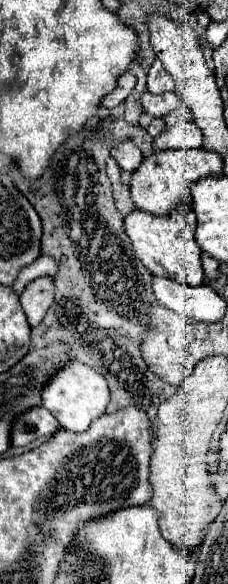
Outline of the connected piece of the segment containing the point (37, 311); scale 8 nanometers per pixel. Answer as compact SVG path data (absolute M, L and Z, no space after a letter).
M40 276L32 280L20 294L20 304L30 326L38 326L54 300L54 282L50 276Z

